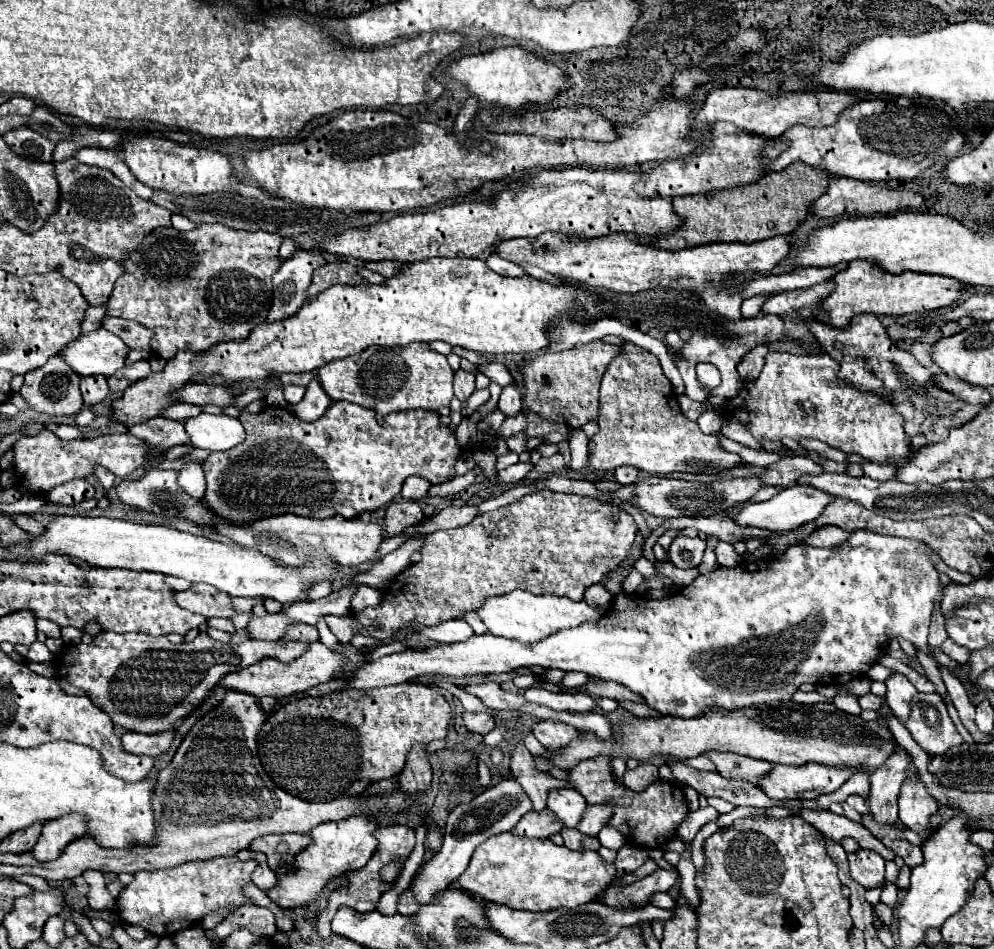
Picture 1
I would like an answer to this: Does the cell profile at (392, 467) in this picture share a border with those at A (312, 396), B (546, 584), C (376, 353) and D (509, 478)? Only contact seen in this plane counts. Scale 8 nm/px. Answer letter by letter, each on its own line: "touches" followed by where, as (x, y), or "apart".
A: touches (311, 420)
B: apart
C: touches (385, 414)
D: apart

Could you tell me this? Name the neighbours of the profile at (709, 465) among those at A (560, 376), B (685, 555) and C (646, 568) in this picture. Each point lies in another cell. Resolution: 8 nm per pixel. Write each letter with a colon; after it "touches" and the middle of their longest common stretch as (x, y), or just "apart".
A: touches (601, 380)
B: apart
C: apart

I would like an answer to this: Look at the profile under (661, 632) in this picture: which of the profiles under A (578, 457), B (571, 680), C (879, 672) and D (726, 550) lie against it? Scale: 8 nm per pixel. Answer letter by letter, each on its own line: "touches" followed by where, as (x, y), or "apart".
A: apart
B: touches (580, 671)
C: touches (870, 668)
D: touches (732, 566)

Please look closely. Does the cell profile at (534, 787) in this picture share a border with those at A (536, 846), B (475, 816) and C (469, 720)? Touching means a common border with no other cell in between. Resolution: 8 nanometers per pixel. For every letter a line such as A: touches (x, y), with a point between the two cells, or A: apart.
A: apart
B: touches (522, 790)
C: apart

